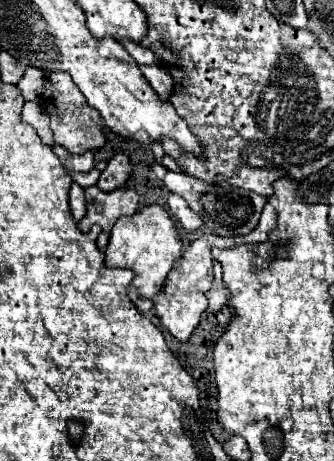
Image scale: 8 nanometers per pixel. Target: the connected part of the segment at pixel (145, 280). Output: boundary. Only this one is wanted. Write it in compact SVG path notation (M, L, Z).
M152 204L142 212L136 212L128 218L126 216L120 218L114 224L110 232L110 244L106 248L106 266L128 268L134 272L134 280L128 286L128 298L140 312L150 312L154 308L152 298L158 292L162 292L168 272L176 266L180 256L182 256L182 242L170 214L162 206Z

